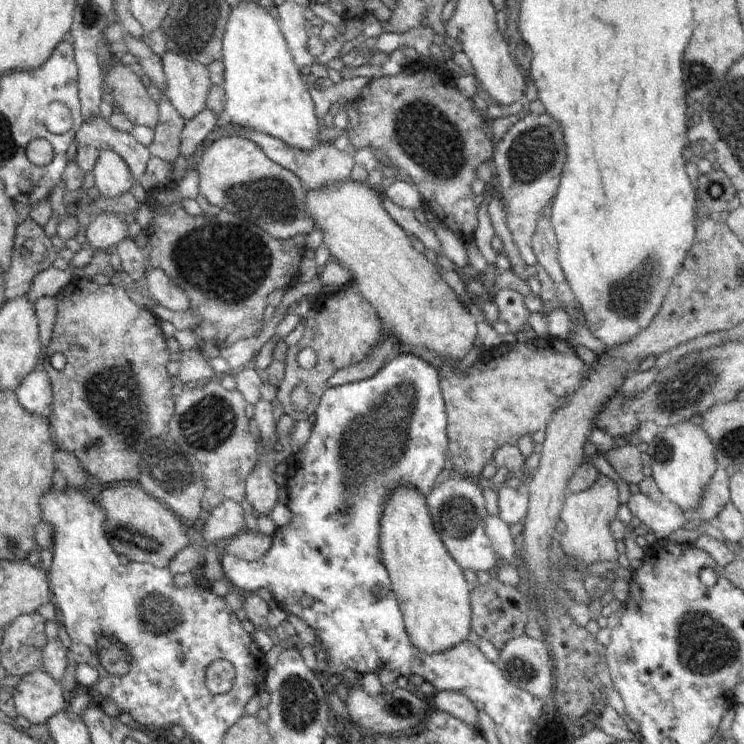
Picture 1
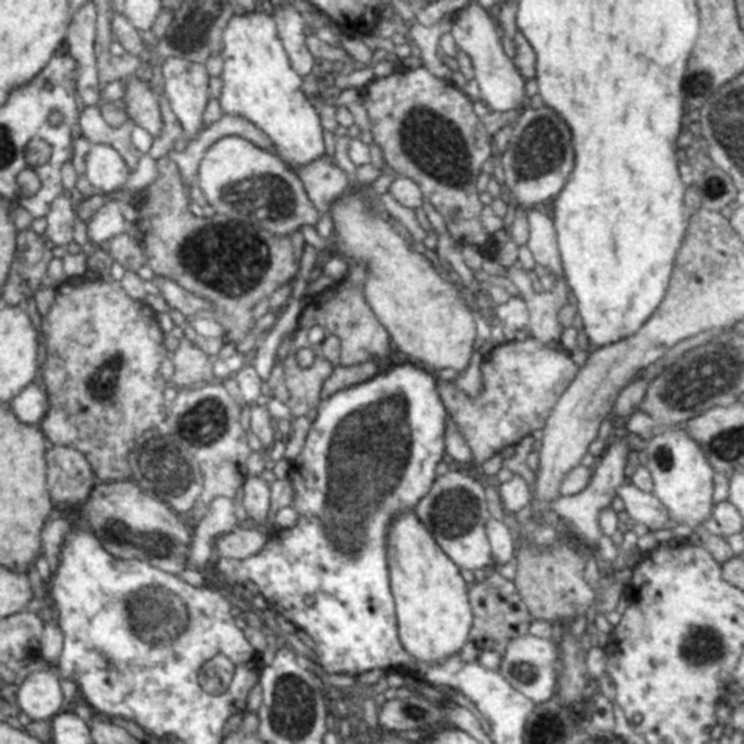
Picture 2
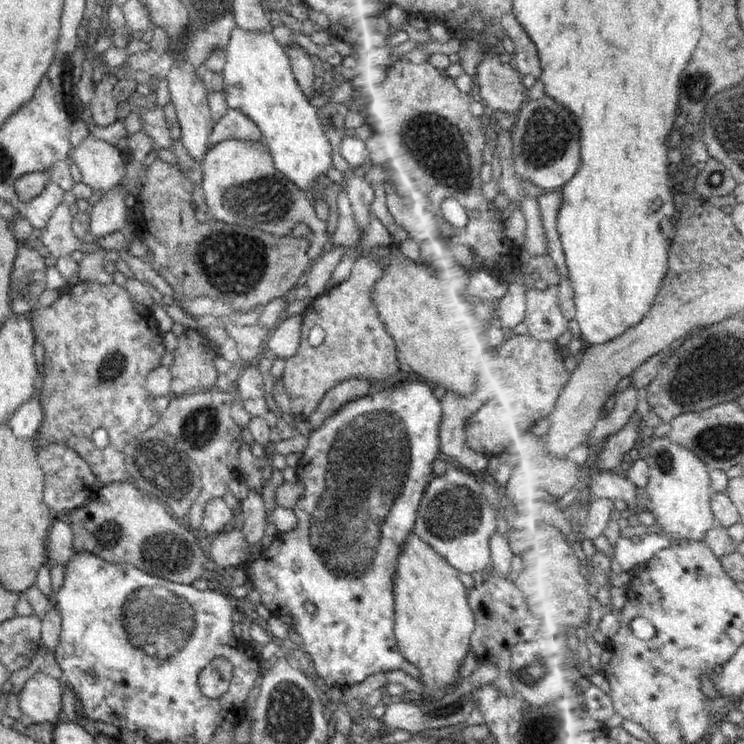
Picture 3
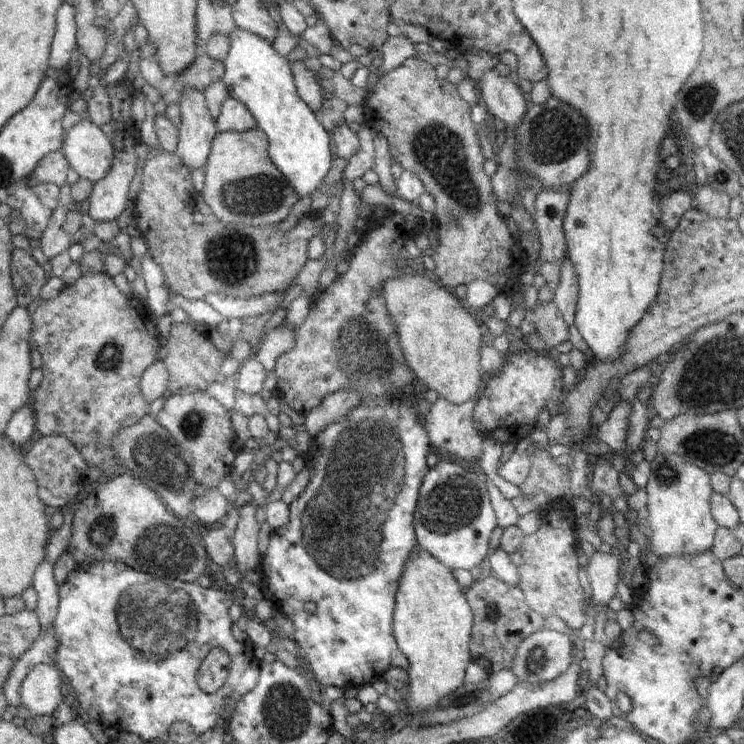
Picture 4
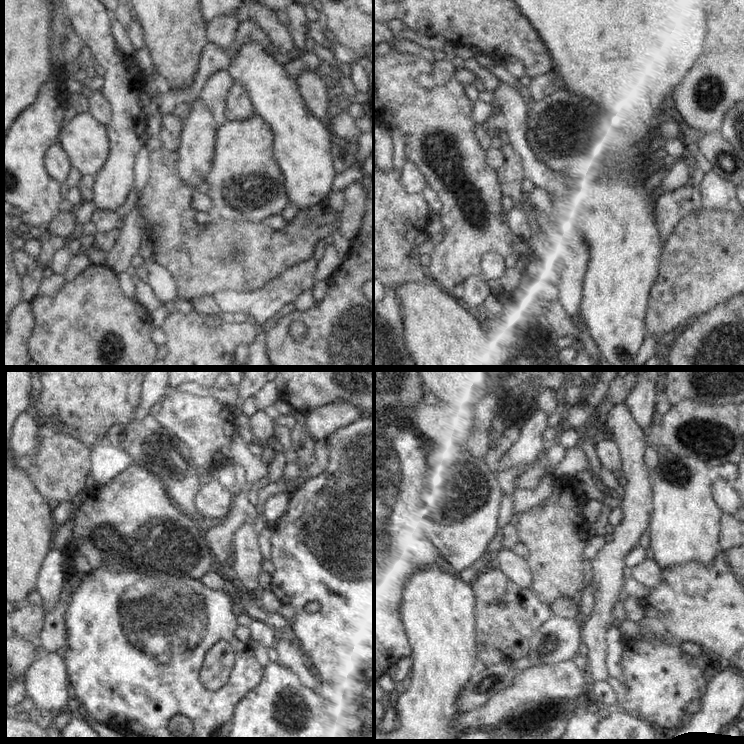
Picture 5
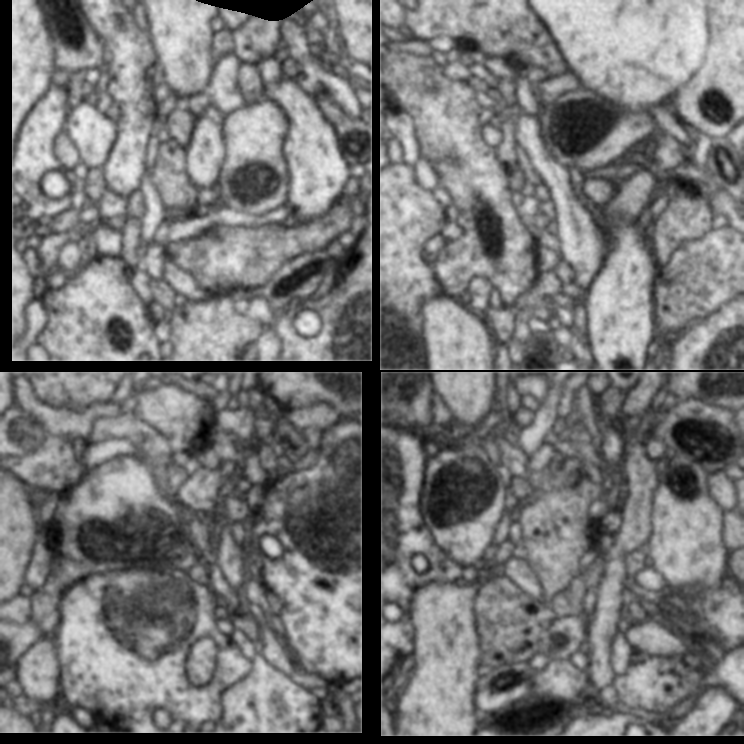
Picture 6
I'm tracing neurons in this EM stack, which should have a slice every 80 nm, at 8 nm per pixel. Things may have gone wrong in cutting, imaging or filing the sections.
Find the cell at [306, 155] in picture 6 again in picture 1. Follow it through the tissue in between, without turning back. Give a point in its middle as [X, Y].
[264, 92]

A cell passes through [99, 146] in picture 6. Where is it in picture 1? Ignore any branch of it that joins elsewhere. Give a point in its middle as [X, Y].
[112, 175]

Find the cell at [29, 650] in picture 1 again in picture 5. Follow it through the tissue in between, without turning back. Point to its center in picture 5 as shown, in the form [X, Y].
[26, 623]

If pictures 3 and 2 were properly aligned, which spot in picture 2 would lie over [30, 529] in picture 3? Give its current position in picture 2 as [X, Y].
[29, 525]

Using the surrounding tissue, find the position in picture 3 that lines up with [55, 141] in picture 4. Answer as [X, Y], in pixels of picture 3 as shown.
[56, 145]

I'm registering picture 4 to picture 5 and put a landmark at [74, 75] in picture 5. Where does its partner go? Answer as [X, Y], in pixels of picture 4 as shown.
[72, 79]

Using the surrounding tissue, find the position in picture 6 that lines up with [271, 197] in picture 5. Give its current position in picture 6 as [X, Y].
[281, 189]

